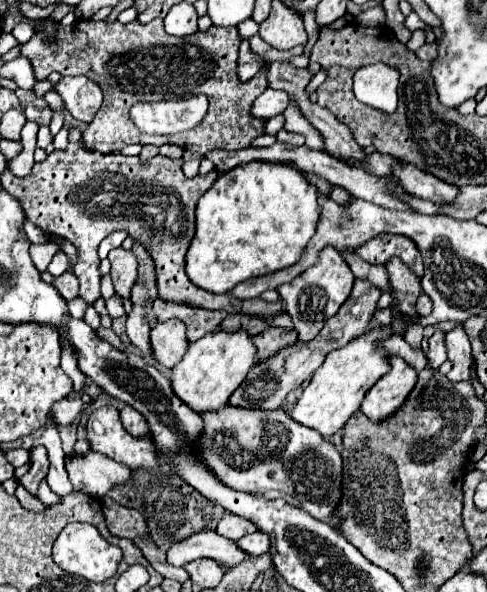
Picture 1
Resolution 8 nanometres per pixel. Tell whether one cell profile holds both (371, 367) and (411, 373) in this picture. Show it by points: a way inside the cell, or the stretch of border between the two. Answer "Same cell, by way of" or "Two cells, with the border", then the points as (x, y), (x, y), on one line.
Two cells, with the border (360, 411), (365, 394), (371, 389), (371, 386), (381, 376), (389, 373), (388, 353)

